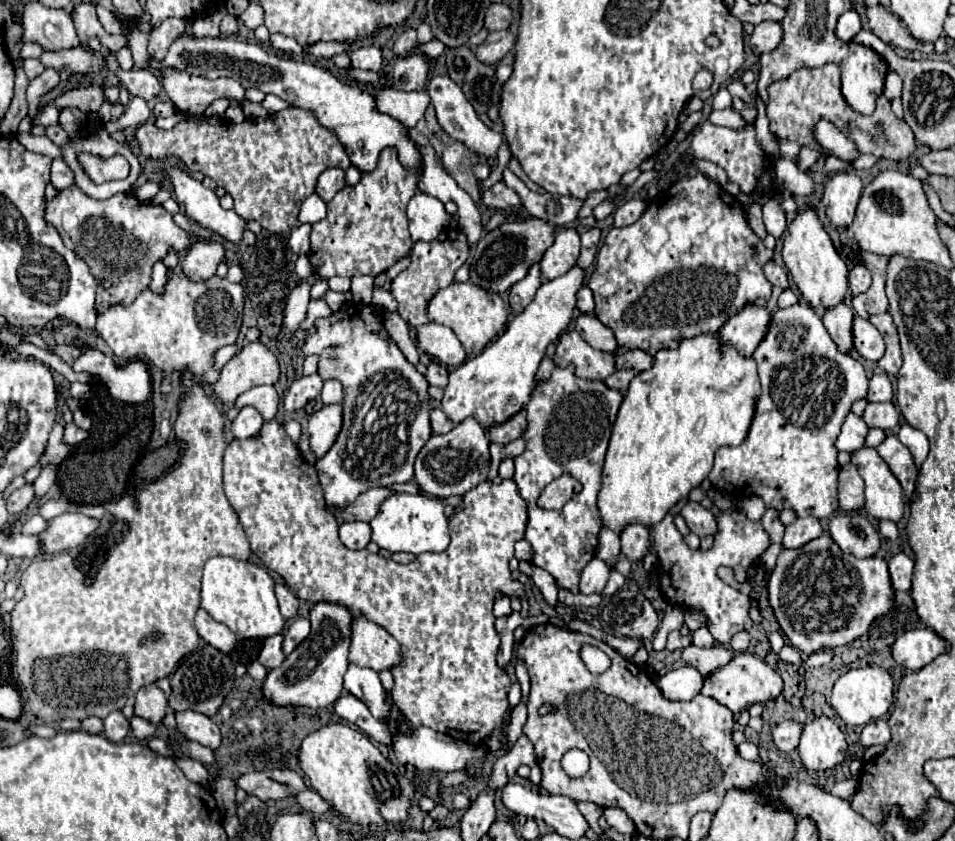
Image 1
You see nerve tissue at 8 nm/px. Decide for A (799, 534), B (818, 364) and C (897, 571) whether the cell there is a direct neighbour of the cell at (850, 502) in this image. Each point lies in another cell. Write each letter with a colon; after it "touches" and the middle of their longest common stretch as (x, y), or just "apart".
A: apart
B: touches (837, 487)
C: apart

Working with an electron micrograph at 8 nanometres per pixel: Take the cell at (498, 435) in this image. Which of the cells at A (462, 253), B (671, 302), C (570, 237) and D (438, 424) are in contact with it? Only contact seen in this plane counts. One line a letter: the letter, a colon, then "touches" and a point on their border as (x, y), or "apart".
A: apart
B: apart
C: apart
D: apart

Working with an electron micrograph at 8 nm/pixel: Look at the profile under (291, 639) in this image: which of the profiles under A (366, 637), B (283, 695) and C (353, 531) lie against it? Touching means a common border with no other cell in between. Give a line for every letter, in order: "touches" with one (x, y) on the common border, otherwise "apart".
A: apart
B: touches (303, 639)
C: apart

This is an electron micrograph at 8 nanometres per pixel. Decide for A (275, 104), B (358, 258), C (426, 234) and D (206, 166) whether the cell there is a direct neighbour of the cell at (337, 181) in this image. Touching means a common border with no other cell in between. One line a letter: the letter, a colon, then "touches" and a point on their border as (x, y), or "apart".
A: apart
B: touches (336, 193)
C: apart
D: touches (323, 171)

